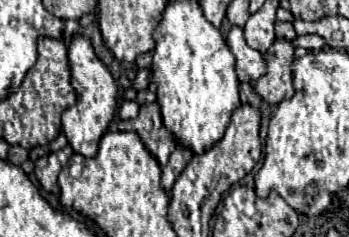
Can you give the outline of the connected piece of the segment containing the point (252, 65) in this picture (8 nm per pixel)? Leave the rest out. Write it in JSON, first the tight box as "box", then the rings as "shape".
{"box":[226,27,266,81],"shape":[[[232,27],[230,33],[228,33],[228,39],[226,39],[230,51],[234,53],[236,57],[236,75],[240,81],[256,81],[258,77],[264,75],[266,71],[266,61],[262,57],[260,51],[248,47],[246,39],[244,39],[244,33],[240,27]]]}

